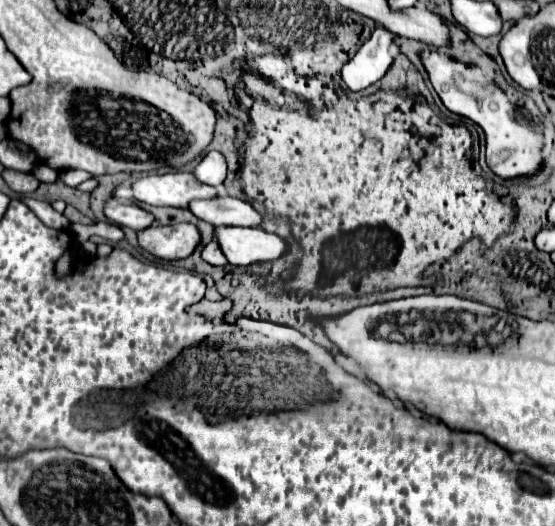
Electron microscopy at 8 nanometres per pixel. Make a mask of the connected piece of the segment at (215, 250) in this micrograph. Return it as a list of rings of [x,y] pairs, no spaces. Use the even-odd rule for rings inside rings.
[[[214,240],[202,250],[202,258],[204,258],[208,264],[212,264],[212,266],[226,266],[226,264],[228,264],[228,260],[224,258],[218,242],[214,242]]]

